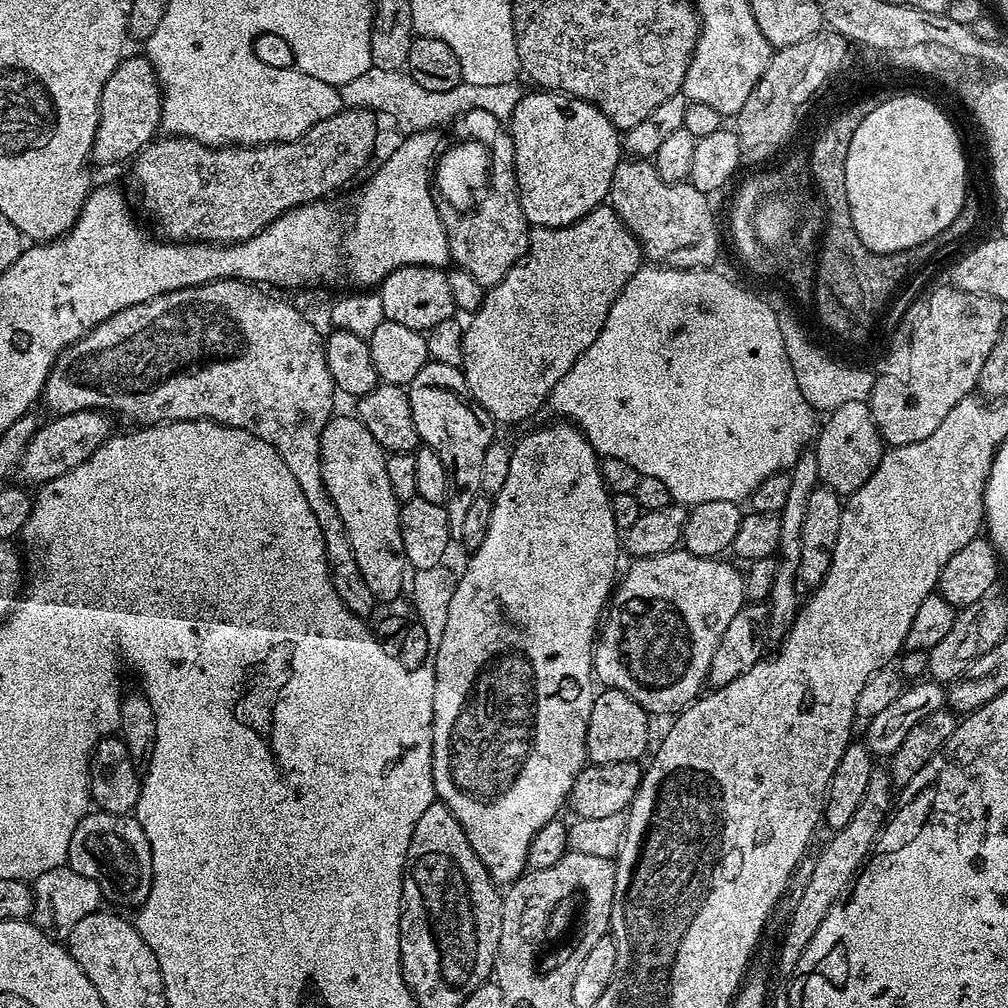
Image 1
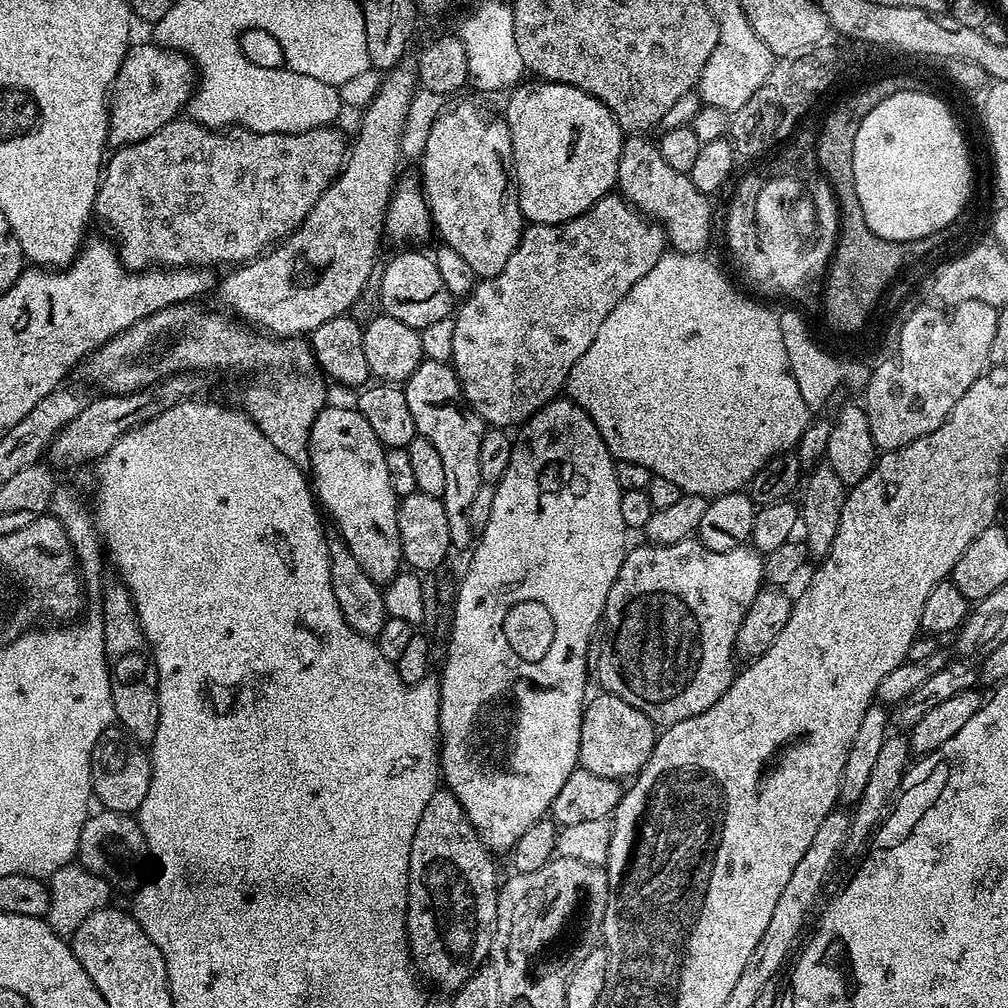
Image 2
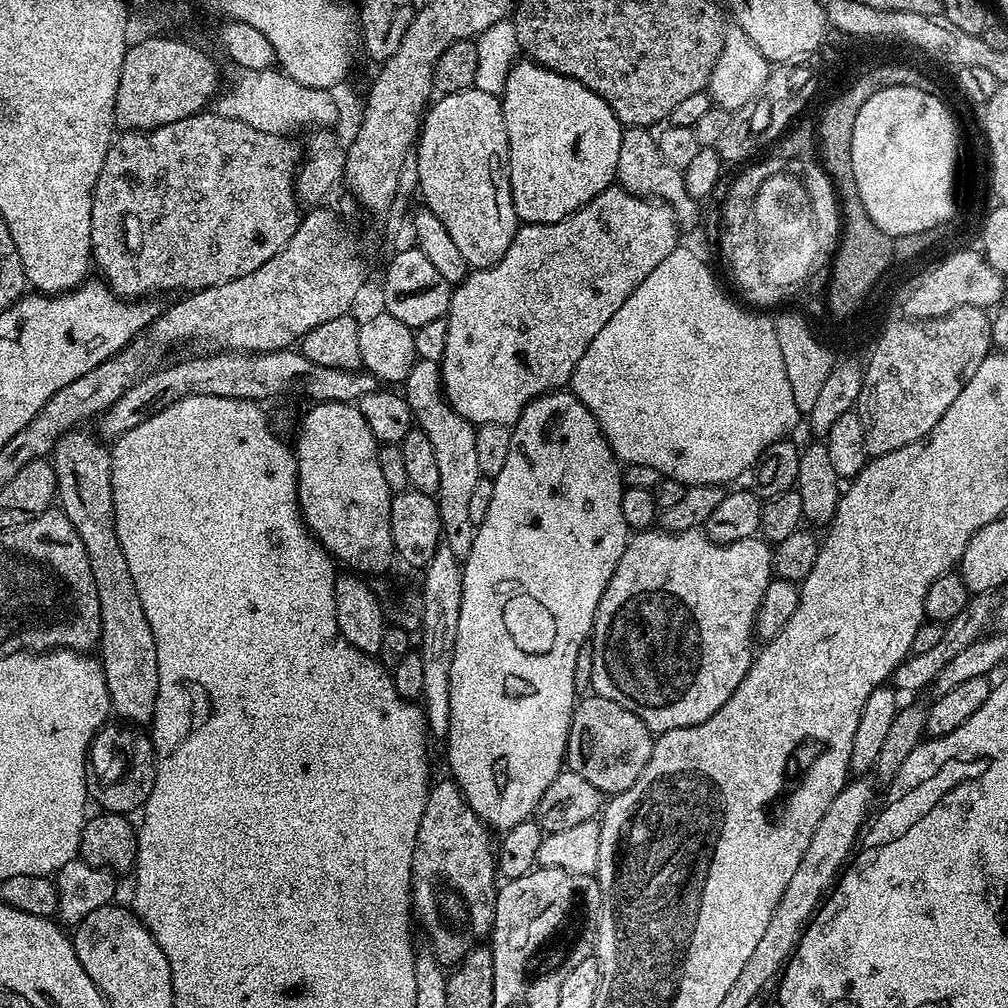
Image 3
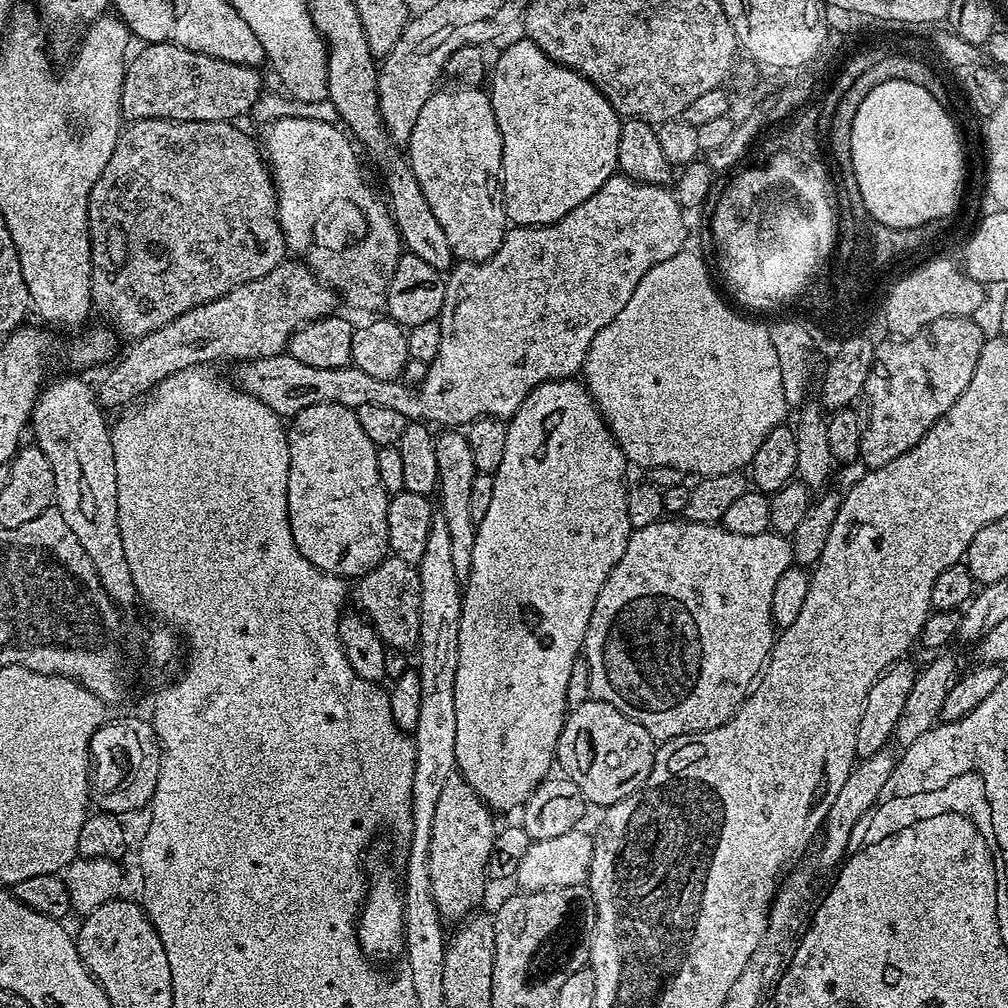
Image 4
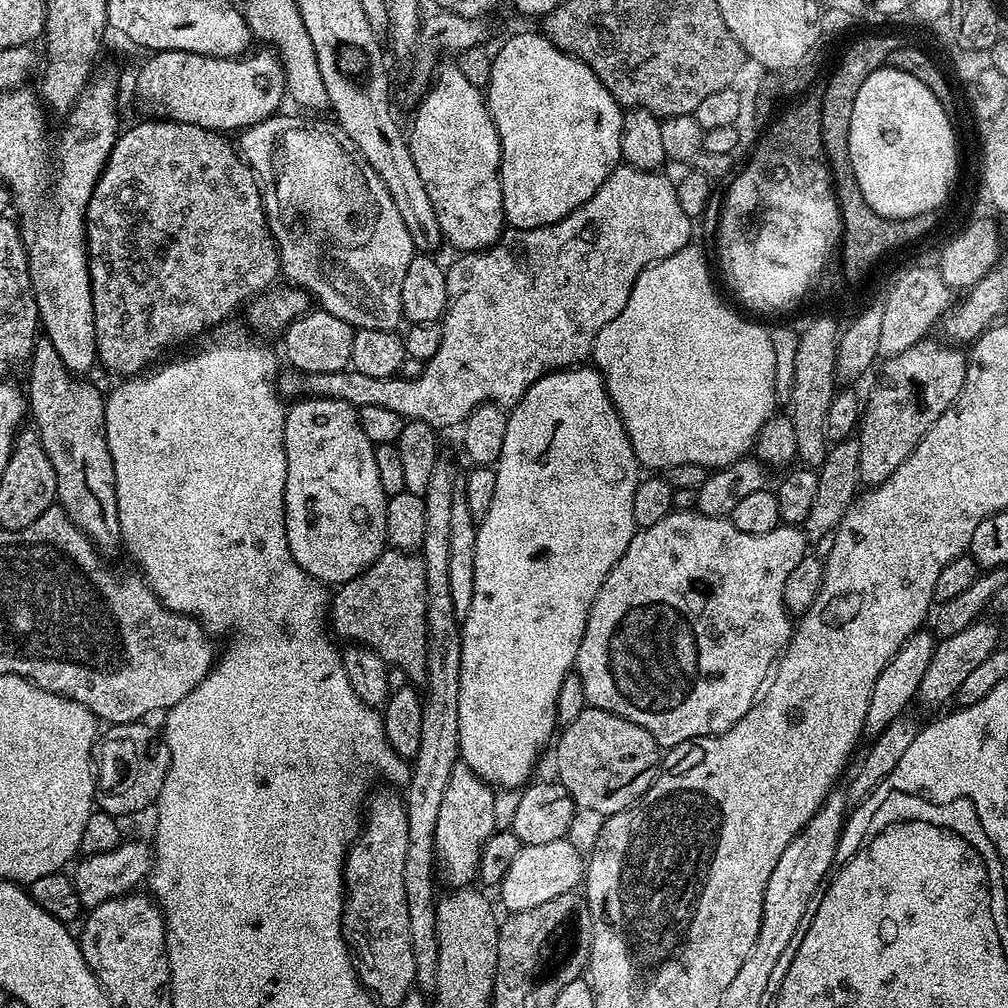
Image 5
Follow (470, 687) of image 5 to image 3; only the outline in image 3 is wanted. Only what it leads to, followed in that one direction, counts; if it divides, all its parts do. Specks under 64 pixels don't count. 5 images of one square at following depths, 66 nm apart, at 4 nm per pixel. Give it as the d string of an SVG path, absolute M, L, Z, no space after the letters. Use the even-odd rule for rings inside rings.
M545 392L536 400L531 400L515 424L511 425L511 429L510 455L506 457L506 466L502 466L502 470L492 480L494 494L490 498L490 510L486 510L486 518L476 528L472 549L462 564L462 610L458 614L458 634L450 662L450 726L446 737L451 779L459 786L470 810L474 810L480 821L492 830L507 830L518 826L518 822L529 819L535 813L542 794L546 794L550 782L554 782L554 778L558 778L565 767L570 722L578 703L578 693L574 686L574 666L577 665L578 650L590 640L598 602L630 539L626 518L622 518L622 494L625 487L621 480L621 461L612 453L612 447L604 437L594 414L590 414L590 410L573 392Z

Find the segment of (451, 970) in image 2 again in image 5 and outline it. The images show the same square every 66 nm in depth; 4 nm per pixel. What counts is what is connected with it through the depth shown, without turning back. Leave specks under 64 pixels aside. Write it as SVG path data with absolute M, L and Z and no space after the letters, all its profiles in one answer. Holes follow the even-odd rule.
M458 762L446 778L446 791L442 793L442 806L438 810L438 826L434 826L436 843L435 863L444 871L448 886L468 886L477 879L480 871L480 855L484 844L496 831L494 826L493 785L487 784L481 776L474 774L470 766Z

